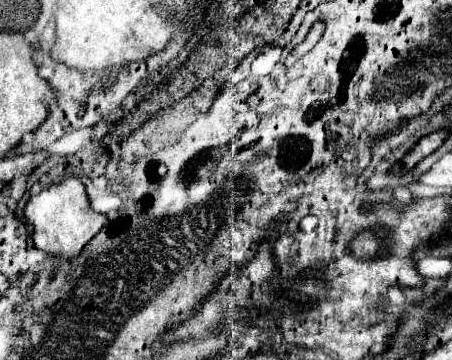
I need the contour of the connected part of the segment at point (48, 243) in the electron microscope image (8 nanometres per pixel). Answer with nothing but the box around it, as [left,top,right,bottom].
[25,178,107,258]

